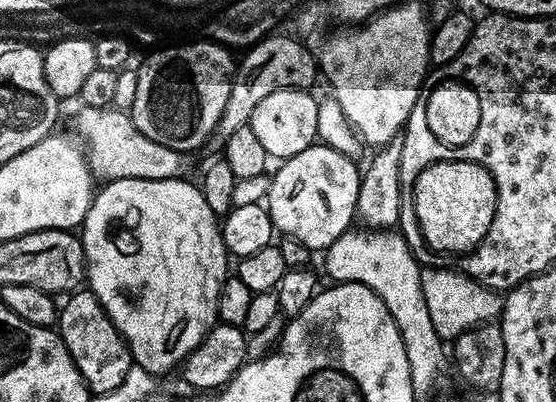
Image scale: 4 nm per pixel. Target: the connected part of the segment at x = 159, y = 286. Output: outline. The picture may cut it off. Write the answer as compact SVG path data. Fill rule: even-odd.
M186 178L181 179L162 179L153 181L152 179L113 179L102 184L103 187L94 192L91 200L91 207L87 211L81 224L81 238L85 257L87 258L87 277L86 282L89 289L99 298L105 313L113 321L113 325L123 335L123 340L127 343L127 348L131 350L131 358L134 366L143 367L149 374L162 377L166 371L171 371L180 366L184 359L201 345L203 338L209 334L212 327L217 322L219 310L217 301L221 293L221 285L229 278L227 271L227 259L229 252L227 246L223 243L223 233L221 230L220 220L217 218L209 204L205 201L200 188L195 183L187 183Z

